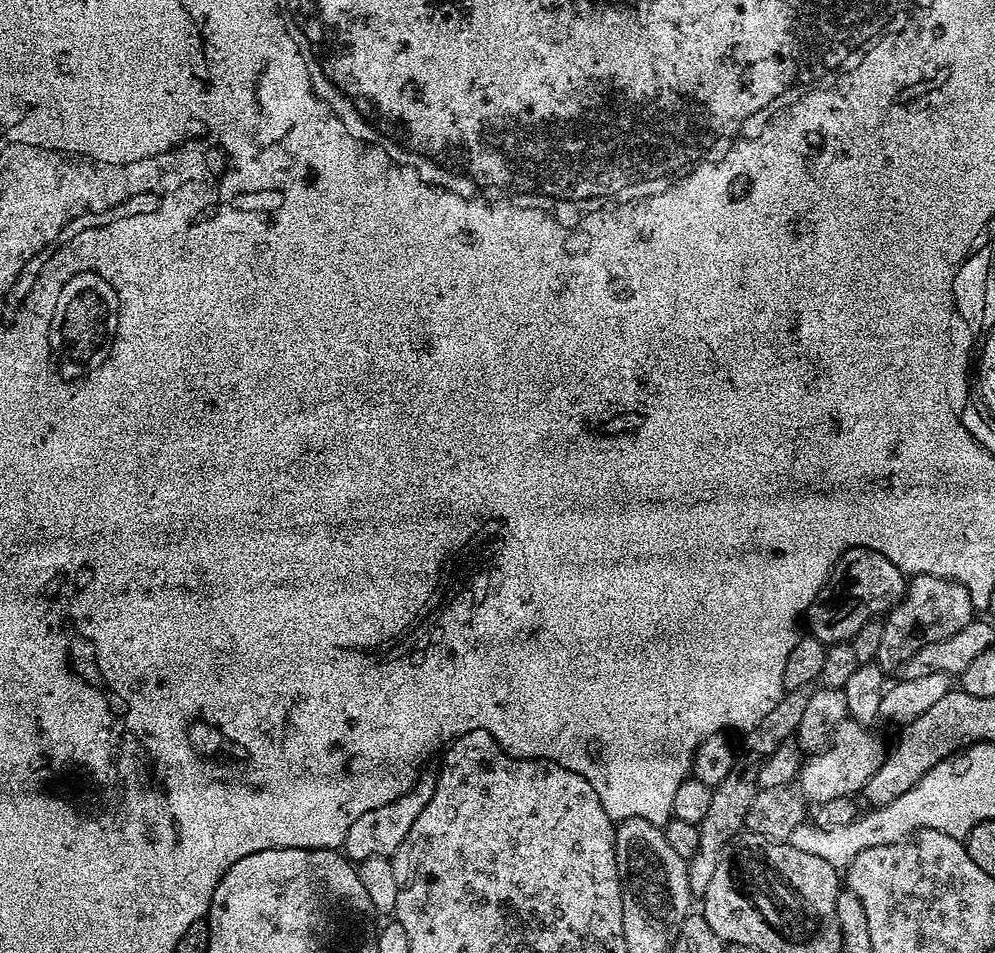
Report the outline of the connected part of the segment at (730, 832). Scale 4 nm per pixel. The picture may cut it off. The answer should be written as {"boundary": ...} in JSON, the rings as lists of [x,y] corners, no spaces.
{"boundary":[[[733,770],[718,787],[712,789],[710,798],[710,810],[706,810],[706,818],[700,823],[700,837],[698,838],[698,850],[688,861],[688,882],[693,897],[703,898],[706,894],[706,886],[710,886],[710,877],[714,875],[717,860],[721,859],[722,853],[727,849],[728,843],[739,836],[745,827],[744,819],[751,802],[758,791],[756,776],[752,772],[740,772]]]}

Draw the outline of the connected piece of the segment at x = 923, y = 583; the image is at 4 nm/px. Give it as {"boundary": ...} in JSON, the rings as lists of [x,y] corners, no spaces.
{"boundary":[[[914,576],[907,581],[904,597],[882,620],[882,643],[875,663],[885,670],[899,669],[922,646],[958,634],[962,626],[974,619],[970,594],[964,586],[941,576]]]}

